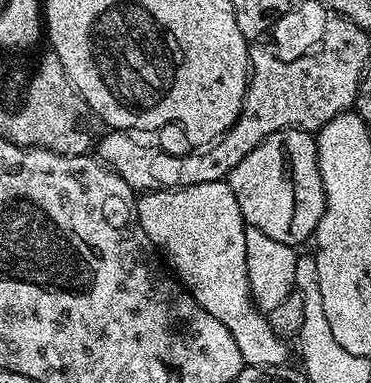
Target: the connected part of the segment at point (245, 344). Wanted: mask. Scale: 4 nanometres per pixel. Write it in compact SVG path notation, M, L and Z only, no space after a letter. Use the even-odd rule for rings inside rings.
M222 180L212 182L211 184L195 184L187 188L179 188L178 190L154 190L145 192L137 198L137 219L143 228L145 235L149 237L149 243L155 247L158 255L167 263L168 269L172 271L178 282L184 286L185 291L199 303L204 310L211 312L211 316L215 316L223 324L223 328L227 328L227 332L231 332L231 337L235 340L235 345L239 347L239 352L243 356L246 366L283 366L290 361L289 350L286 339L280 338L271 328L268 317L262 311L257 309L253 302L253 297L249 295L249 281L247 280L247 244L245 243L245 221L239 212L239 200L235 200L235 192L231 192L228 181Z

